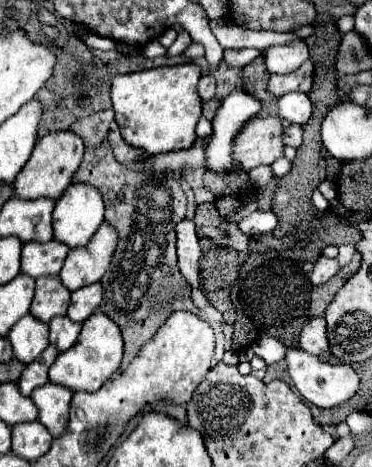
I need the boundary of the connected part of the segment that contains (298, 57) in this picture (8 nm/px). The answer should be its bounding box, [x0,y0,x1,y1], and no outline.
[264,39,308,73]

